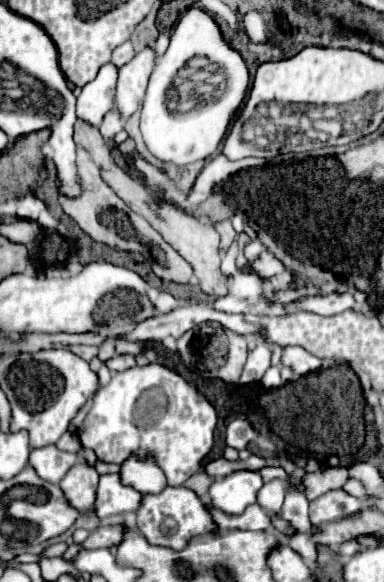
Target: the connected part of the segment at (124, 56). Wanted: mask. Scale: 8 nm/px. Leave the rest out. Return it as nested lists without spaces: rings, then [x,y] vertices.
[[[126,41],[126,43],[122,43],[122,45],[118,45],[118,47],[114,49],[114,53],[112,53],[112,63],[114,63],[116,67],[122,67],[122,65],[128,63],[132,57],[134,57],[134,47],[132,47],[130,41]]]

